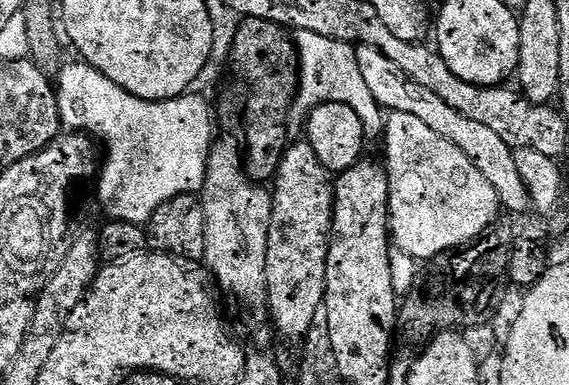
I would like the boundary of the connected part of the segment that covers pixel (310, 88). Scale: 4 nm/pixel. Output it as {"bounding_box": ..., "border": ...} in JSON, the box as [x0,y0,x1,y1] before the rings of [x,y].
{"bounding_box":[288,30,386,142],"border":[[[310,30],[295,32],[293,39],[296,51],[299,53],[300,79],[296,90],[295,101],[292,102],[290,117],[288,118],[288,134],[296,137],[303,132],[309,112],[320,103],[334,103],[348,105],[358,115],[364,127],[364,138],[367,142],[379,140],[384,133],[386,122],[383,108],[377,105],[374,93],[367,88],[363,80],[362,69],[358,66],[355,48],[337,39],[321,37]]]}

